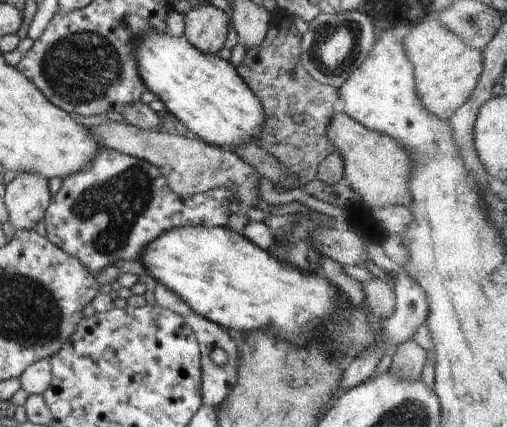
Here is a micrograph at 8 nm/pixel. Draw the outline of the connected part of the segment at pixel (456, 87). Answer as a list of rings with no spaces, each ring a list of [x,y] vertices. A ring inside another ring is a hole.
[[[425,21],[403,39],[405,53],[413,65],[415,87],[423,106],[439,119],[449,119],[471,97],[483,71],[482,50],[467,45],[443,21]]]

